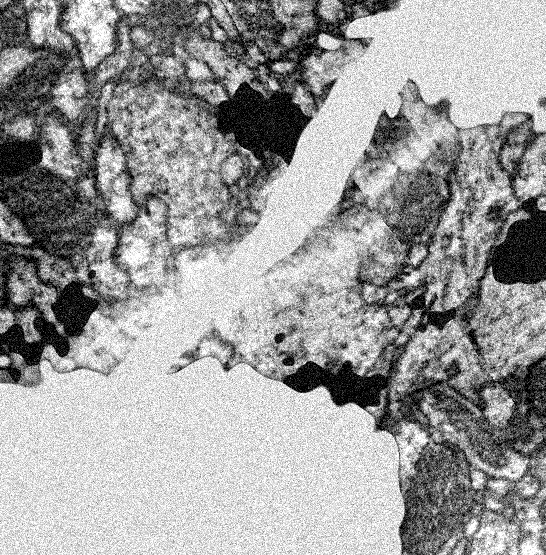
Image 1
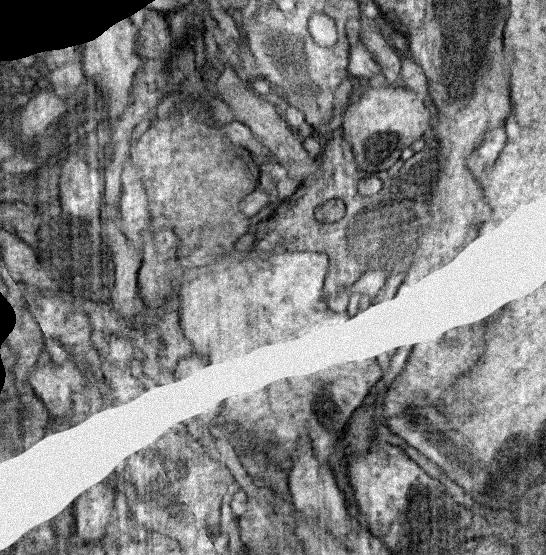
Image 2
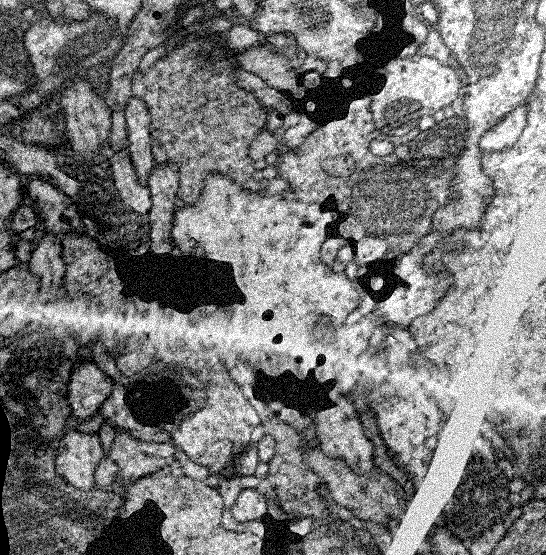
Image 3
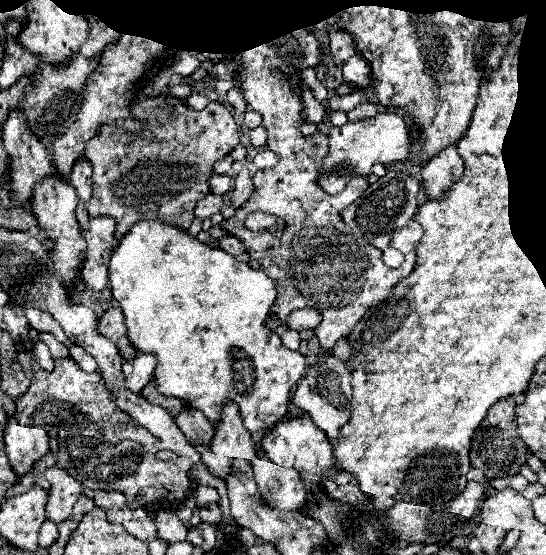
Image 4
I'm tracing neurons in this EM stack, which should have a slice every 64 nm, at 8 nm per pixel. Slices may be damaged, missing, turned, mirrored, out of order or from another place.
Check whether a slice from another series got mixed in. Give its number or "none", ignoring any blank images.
none

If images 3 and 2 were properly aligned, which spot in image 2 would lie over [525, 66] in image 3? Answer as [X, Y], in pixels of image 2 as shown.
[498, 81]

